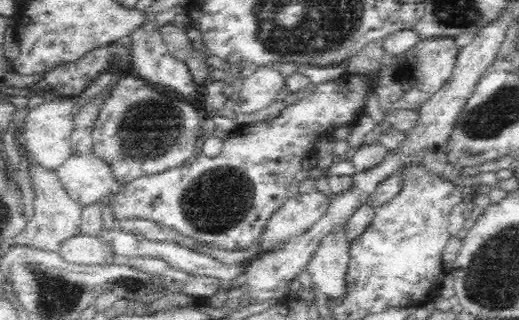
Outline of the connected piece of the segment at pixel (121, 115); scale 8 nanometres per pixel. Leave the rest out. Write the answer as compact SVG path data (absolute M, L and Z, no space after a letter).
M138 76L126 77L119 87L111 89L111 92L112 96L108 98L96 119L92 147L96 154L112 165L121 184L143 174L154 174L176 166L192 154L196 138L203 133L199 127L203 113L186 103L184 97L177 98L168 92L162 92Z

